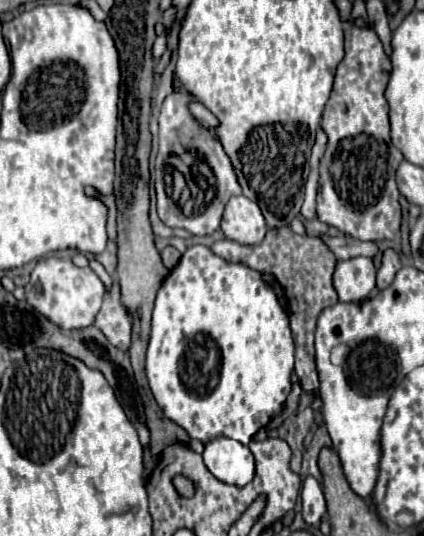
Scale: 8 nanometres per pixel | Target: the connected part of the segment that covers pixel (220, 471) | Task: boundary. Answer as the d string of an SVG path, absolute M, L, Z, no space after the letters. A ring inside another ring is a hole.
M218 436L206 442L202 458L206 468L226 484L246 486L254 478L254 456L238 440Z

